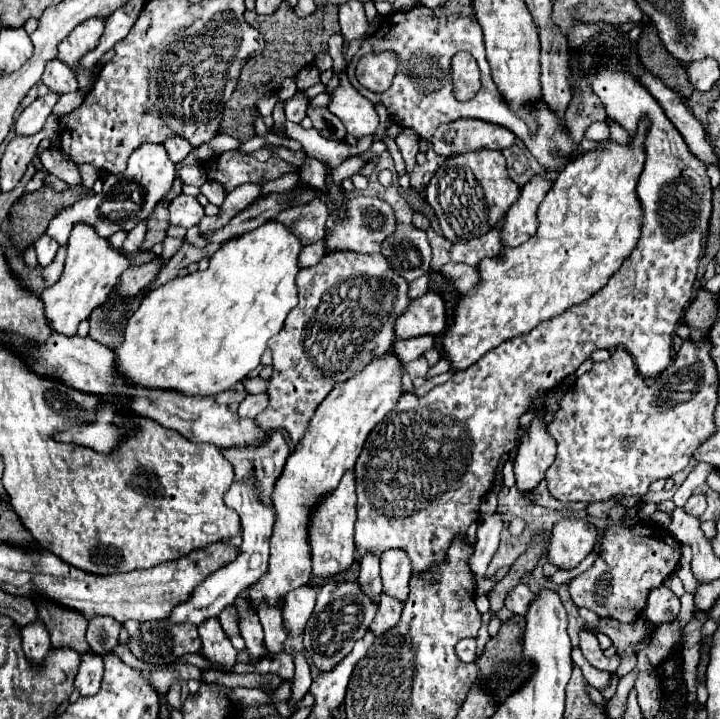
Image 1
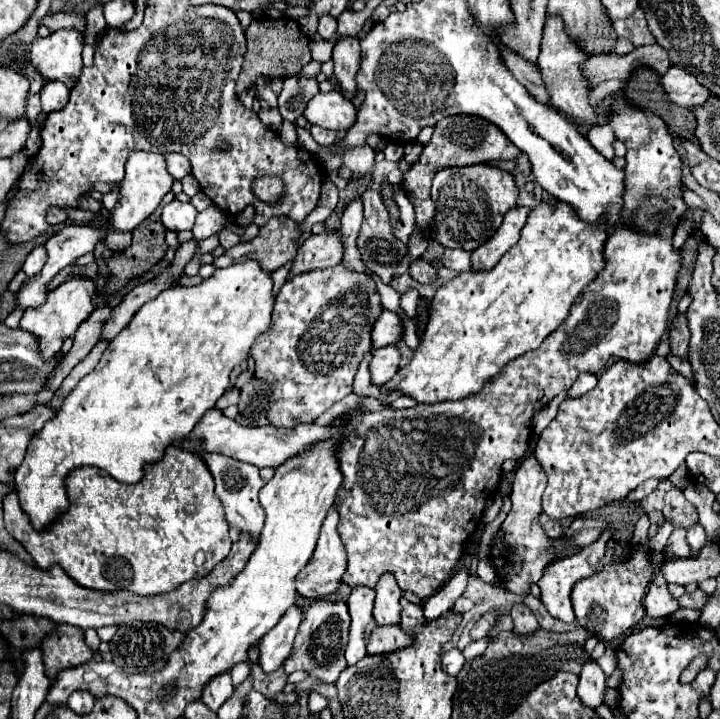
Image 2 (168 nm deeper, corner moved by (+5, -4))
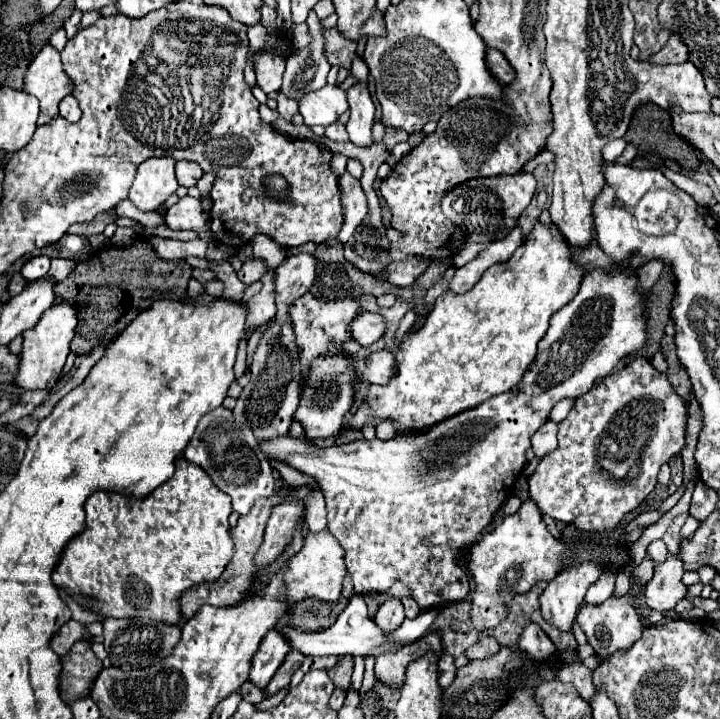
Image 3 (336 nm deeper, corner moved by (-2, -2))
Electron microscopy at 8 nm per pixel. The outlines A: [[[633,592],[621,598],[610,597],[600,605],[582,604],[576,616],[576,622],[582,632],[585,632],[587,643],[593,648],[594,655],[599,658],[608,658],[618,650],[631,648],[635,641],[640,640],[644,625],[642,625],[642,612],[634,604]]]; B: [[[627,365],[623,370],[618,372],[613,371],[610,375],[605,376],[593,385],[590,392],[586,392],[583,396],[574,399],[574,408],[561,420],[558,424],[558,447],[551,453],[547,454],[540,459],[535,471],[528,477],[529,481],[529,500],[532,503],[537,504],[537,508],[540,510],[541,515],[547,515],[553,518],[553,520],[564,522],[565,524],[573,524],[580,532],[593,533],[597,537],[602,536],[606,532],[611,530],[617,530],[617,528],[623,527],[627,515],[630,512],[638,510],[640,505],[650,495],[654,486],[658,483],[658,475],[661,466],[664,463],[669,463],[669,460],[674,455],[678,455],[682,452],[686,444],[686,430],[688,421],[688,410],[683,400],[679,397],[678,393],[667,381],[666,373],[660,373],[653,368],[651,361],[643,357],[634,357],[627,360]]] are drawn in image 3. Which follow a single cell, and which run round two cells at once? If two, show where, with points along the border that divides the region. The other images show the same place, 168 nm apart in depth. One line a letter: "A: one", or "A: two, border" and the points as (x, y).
A: one
B: one

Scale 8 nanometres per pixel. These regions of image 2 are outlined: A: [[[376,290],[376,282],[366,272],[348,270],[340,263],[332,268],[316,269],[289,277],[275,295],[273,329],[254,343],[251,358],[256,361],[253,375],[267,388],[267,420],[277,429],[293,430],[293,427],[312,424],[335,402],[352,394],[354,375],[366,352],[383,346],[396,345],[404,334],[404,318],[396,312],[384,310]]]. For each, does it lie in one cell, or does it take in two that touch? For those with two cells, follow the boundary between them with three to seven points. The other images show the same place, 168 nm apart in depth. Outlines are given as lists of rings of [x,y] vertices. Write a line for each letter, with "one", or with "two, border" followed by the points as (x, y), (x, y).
A: two, border (384, 310), (375, 319), (371, 329), (371, 343), (375, 348)

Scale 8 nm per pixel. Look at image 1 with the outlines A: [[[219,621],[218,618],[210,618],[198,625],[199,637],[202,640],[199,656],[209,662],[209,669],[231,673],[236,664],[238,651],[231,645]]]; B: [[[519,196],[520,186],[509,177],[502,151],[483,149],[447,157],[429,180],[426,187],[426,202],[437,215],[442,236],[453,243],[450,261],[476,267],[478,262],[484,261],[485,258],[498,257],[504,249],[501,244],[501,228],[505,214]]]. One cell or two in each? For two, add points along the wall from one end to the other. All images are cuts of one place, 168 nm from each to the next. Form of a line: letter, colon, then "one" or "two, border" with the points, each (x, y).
A: one
B: two, border (501, 224), (498, 224), (479, 237), (453, 243)

